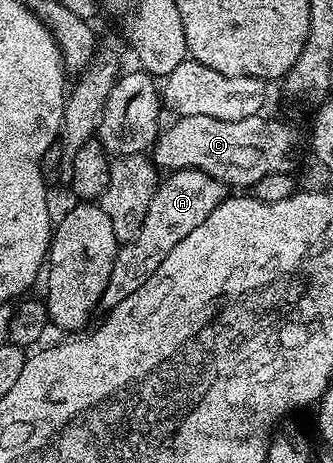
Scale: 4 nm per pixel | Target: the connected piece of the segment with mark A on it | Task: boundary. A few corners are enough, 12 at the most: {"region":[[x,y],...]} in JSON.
{"region":[[193,167],[157,186],[138,233],[117,250],[100,298],[142,289],[182,237],[226,198]]}

